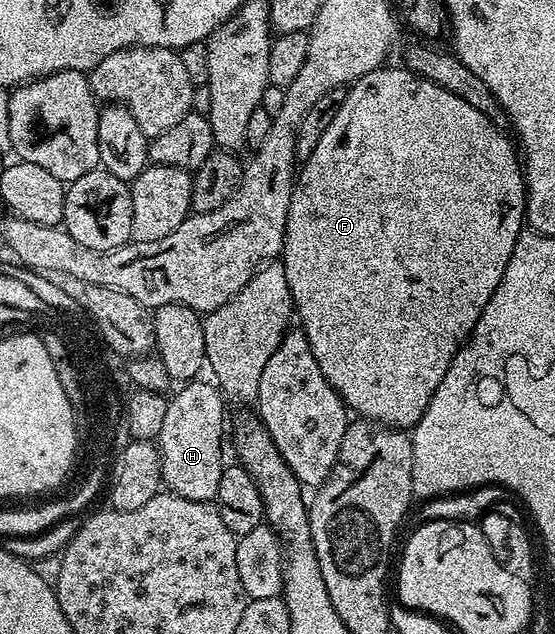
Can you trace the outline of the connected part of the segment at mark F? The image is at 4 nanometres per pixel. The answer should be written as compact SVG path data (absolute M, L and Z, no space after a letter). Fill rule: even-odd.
M384 67L366 73L365 76L359 78L346 90L343 101L340 103L340 110L337 111L333 123L326 128L313 153L302 162L295 178L295 190L291 193L285 239L283 240L281 260L285 267L285 279L289 279L291 304L297 314L298 324L301 326L304 335L309 339L313 359L317 359L317 367L321 367L321 375L325 375L325 379L329 379L329 383L339 393L339 397L347 404L348 410L355 412L356 409L359 412L356 414L360 418L377 421L381 425L390 425L393 429L404 431L414 427L421 419L421 415L425 415L425 407L429 407L429 399L433 399L437 387L441 387L441 379L445 379L445 371L449 371L451 361L455 358L455 352L459 350L460 344L470 337L477 319L481 319L481 311L485 311L485 303L489 303L489 299L493 299L493 291L497 291L497 283L501 283L501 275L505 275L505 267L509 267L509 255L513 255L513 247L517 243L519 234L524 232L527 211L525 173L521 168L521 161L517 156L517 149L512 138L510 136L507 138L503 132L504 130L500 126L495 125L485 115L481 115L481 111L477 111L477 107L469 107L469 103L465 103L465 99L457 99L457 95L453 95L453 91L445 91L445 87L437 87L437 83L429 83L424 77L418 77L416 73L412 73L406 67L400 67L400 69Z

